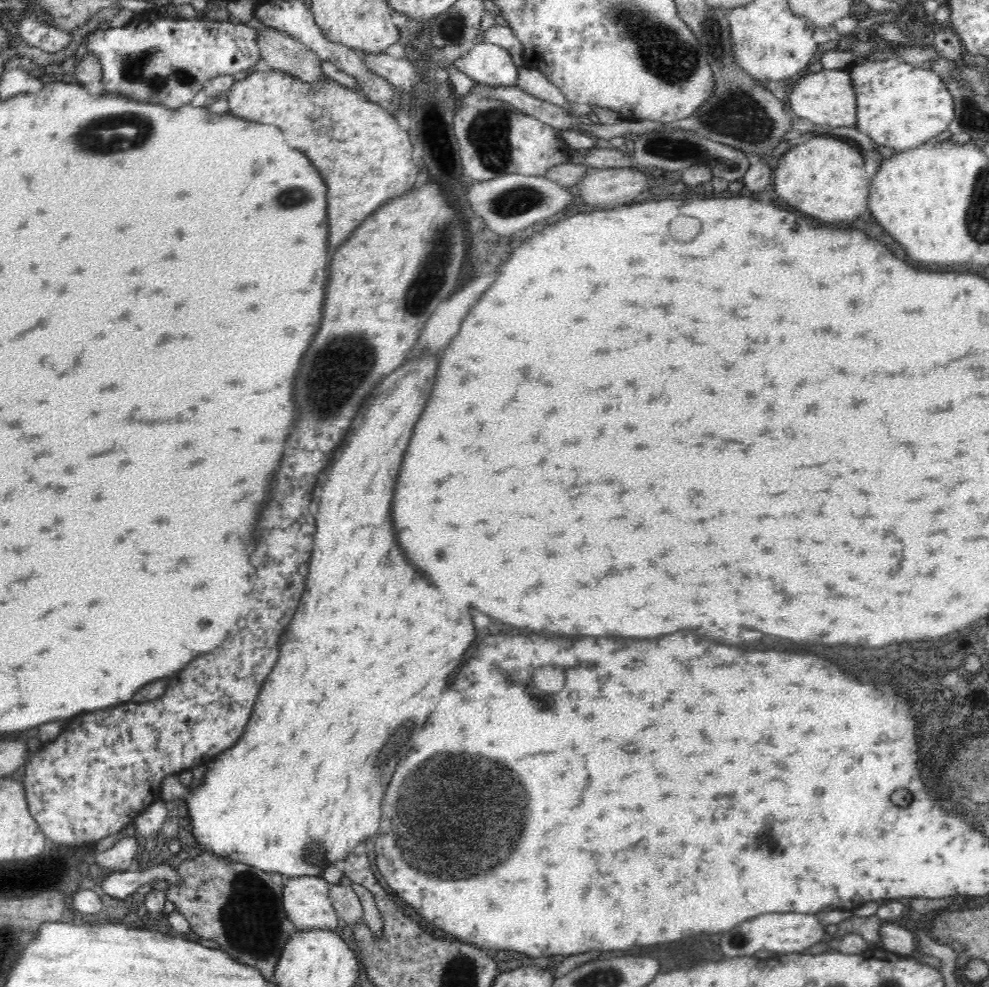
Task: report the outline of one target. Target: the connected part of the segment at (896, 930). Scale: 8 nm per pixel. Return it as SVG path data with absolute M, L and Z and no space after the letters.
M882 923L879 929L880 944L883 952L908 957L917 954L917 937L902 924Z

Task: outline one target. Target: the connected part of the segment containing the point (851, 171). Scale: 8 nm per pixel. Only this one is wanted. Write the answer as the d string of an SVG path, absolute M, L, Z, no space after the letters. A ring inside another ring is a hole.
M816 136L806 144L792 148L774 170L771 188L792 208L810 214L822 222L840 222L858 218L866 212L870 180L864 172L860 151L836 138Z

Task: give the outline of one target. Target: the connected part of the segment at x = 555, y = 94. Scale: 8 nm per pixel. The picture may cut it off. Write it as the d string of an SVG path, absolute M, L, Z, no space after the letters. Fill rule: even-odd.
M518 66L519 73L515 86L524 92L532 94L532 97L551 102L555 106L568 110L569 100L564 97L562 91L550 82L539 70Z

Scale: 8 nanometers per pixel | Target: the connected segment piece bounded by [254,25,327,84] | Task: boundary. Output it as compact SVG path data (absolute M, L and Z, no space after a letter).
M274 27L254 29L265 67L287 72L308 84L326 82L323 62L312 49Z

